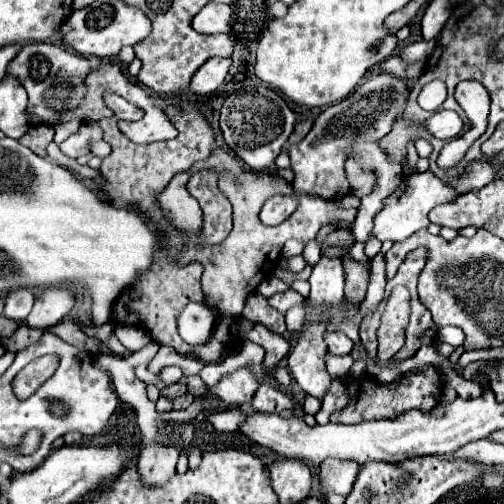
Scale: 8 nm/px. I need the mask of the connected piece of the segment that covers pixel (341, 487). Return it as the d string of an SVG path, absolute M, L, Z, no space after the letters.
M325 459L319 465L319 487L321 495L337 493L347 497L355 477L359 473L359 465L355 461L341 461L341 459Z

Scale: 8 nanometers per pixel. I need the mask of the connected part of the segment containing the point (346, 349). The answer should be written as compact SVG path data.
M327 333L325 341L329 345L329 353L331 355L347 355L353 349L353 343L343 333Z

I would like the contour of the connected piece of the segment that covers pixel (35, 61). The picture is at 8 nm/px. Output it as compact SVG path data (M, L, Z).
M53 43L23 45L17 57L7 67L7 75L17 77L29 95L29 113L41 117L43 121L55 121L65 111L75 109L83 101L87 93L85 77L89 75L89 71L91 63L85 57L65 51Z

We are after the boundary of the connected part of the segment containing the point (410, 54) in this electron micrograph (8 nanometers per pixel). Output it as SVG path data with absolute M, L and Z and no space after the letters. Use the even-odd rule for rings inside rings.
M417 41L417 43L407 45L401 51L401 57L405 61L427 61L427 57L433 53L433 49L435 49L435 41Z

